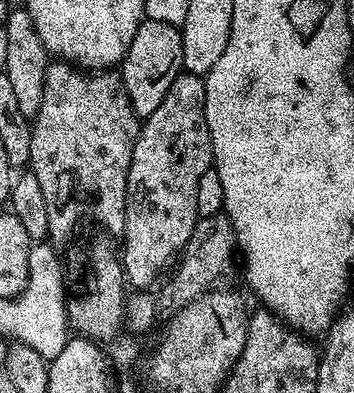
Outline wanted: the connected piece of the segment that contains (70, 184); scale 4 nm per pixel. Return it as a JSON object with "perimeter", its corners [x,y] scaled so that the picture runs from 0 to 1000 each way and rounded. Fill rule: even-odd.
{"perimeter":[[[141,155],[130,163],[130,193],[124,196],[124,237],[107,270],[107,285],[90,295],[90,321],[85,328],[85,412],[82,433],[113,461],[113,481],[124,491],[124,522],[136,522],[136,583],[141,585],[136,608],[144,621],[167,623],[209,588],[209,545],[218,537],[246,537],[266,547],[266,557],[314,601],[342,601],[350,583],[350,552],[356,550],[356,463],[362,461],[362,430],[367,427],[367,402],[379,364],[390,356],[395,331],[393,295],[379,290],[373,267],[356,244],[356,229],[345,214],[345,193],[331,178],[288,176],[274,186],[246,186],[240,178],[215,176],[212,163],[195,155]]]}

